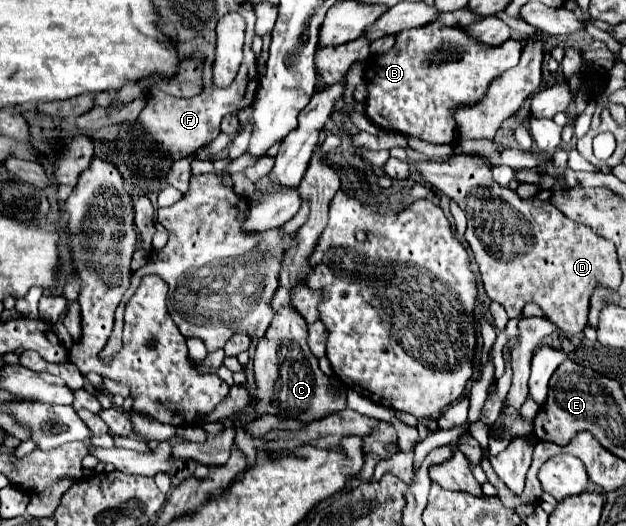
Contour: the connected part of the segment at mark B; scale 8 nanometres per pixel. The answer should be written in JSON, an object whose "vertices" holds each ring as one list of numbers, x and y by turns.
{"vertices":[[441,21,401,31,389,51,371,55,365,63,365,115,379,129,435,145,451,145,457,141,457,129,447,129,447,113,459,105,479,103,491,81,515,67,519,57,521,43,515,39,505,41,501,47,479,45,463,27,447,27]]}

